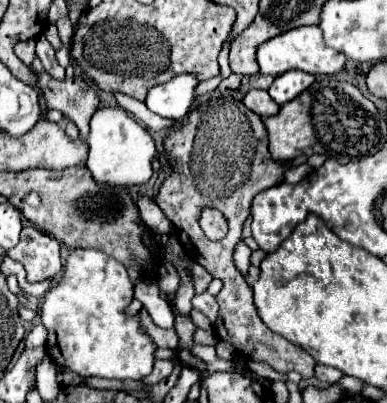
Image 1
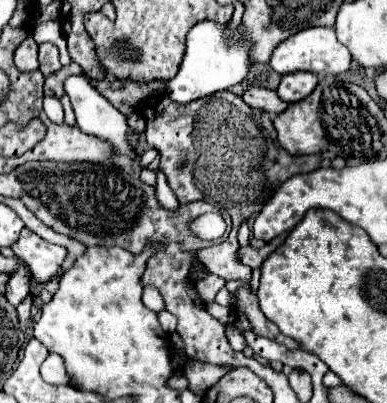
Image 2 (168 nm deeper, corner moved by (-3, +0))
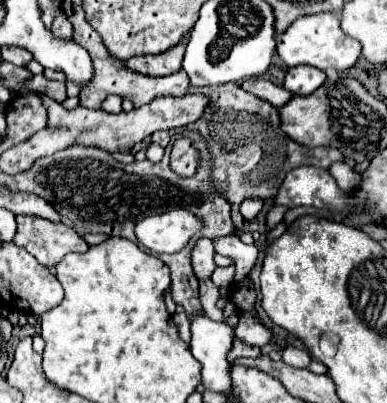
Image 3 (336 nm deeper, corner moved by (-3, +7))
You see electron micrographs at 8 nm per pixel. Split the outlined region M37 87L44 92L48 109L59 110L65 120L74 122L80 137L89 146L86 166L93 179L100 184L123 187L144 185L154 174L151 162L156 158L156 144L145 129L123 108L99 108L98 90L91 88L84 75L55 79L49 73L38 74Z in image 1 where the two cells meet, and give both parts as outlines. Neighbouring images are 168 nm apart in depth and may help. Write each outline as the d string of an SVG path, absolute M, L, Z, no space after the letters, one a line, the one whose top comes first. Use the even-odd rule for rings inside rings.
M42 72L38 74L36 85L44 92L46 107L59 110L65 120L74 122L81 139L86 141L90 115L99 107L100 92L91 88L85 76L79 74L55 79L49 73Z
M121 107L94 109L86 137L89 146L86 166L97 183L131 188L151 179L154 174L151 162L156 158L157 149L145 128Z

